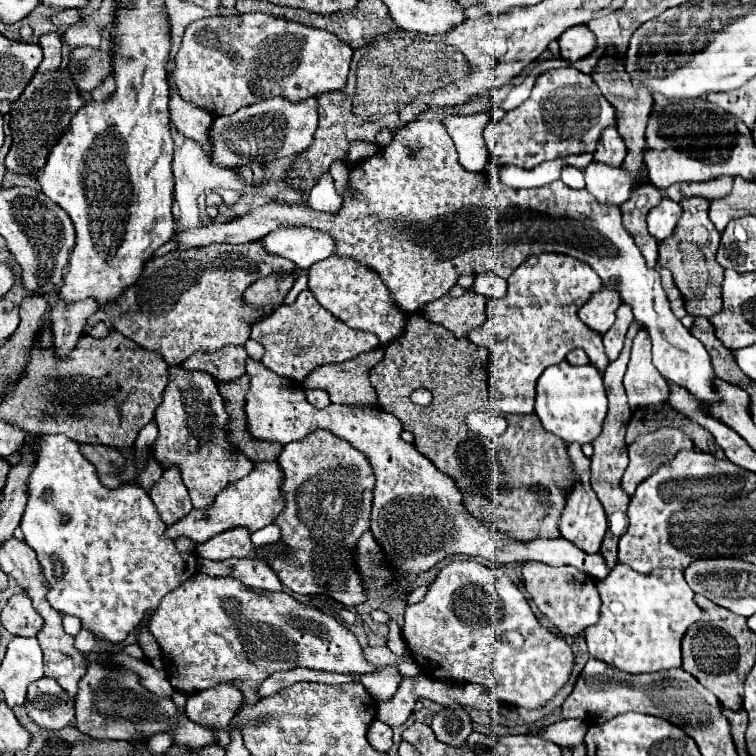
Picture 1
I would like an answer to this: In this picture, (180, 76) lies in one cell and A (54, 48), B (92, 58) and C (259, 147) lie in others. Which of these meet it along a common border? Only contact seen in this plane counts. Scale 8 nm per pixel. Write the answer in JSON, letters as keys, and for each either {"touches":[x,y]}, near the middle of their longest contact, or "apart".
{"A":"apart","B":"apart","C":{"touches":[264,100]}}

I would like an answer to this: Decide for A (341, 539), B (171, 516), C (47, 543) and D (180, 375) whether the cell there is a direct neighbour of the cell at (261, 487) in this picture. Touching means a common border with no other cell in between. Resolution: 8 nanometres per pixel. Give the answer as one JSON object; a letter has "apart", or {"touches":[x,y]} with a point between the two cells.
{"A":{"touches":[280,489]},"B":{"touches":[180,518]},"C":{"touches":[167,535]},"D":{"touches":[225,488]}}

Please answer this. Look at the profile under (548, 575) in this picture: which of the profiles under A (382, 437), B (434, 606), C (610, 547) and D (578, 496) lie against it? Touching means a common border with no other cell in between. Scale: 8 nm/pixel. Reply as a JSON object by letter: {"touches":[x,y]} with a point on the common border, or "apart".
{"A":{"touches":[541,562]},"B":{"touches":[553,628]},"C":"apart","D":"apart"}

